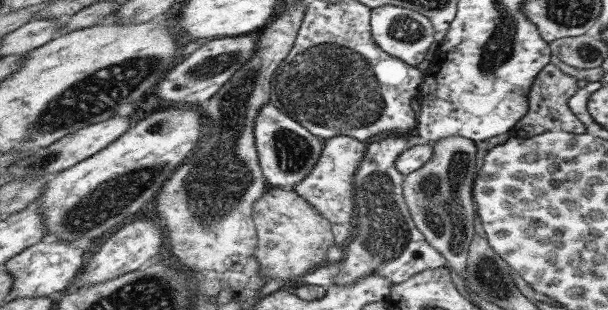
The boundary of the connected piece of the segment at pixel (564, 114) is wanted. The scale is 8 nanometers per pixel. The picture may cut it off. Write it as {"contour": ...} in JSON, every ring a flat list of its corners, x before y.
{"contour":[[546,65,536,75,532,88,528,92,528,110,526,116,521,118,507,133,509,136,530,138,534,135,541,135,548,131,567,131,567,133,582,134,586,127,577,119,577,116,568,106,569,98,579,89,578,79,563,73,556,65]]}

